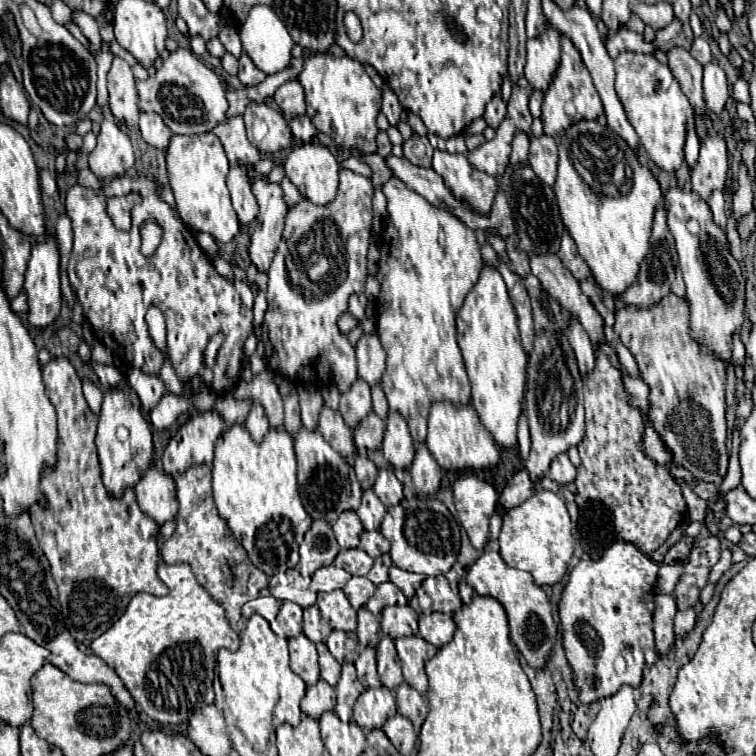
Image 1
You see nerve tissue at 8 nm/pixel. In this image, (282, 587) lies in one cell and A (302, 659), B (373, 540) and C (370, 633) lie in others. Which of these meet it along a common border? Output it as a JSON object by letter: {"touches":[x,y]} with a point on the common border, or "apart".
{"A":"apart","B":"apart","C":"apart"}

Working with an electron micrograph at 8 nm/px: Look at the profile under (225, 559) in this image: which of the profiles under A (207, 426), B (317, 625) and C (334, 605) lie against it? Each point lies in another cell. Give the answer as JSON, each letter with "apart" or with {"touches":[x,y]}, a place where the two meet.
{"A":{"touches":[191,466]},"B":"apart","C":"apart"}

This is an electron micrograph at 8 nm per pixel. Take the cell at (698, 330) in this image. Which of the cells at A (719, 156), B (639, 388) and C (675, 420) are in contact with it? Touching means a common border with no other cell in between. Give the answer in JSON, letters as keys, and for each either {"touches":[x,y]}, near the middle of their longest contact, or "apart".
{"A":{"touches":[698,195]},"B":"apart","C":{"touches":[689,327]}}

